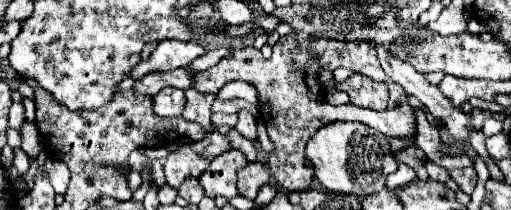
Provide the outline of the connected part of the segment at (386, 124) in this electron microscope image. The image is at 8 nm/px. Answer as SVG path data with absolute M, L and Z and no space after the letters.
M291 32L279 38L273 46L273 56L265 60L257 48L233 50L219 64L207 68L205 72L195 72L193 88L199 92L219 92L223 84L231 80L245 80L257 88L261 118L267 126L269 138L275 150L269 154L267 168L273 180L287 192L301 192L311 186L313 172L311 164L303 160L303 148L309 136L323 124L336 121L355 121L379 130L385 138L415 140L417 118L415 110L407 104L407 96L399 84L391 84L391 106L383 112L374 112L355 105L333 106L325 100L325 88L321 84L321 70L337 70L346 67L353 72L363 72L375 80L391 82L383 72L377 52L363 42L343 42L326 38L315 38L303 32Z

